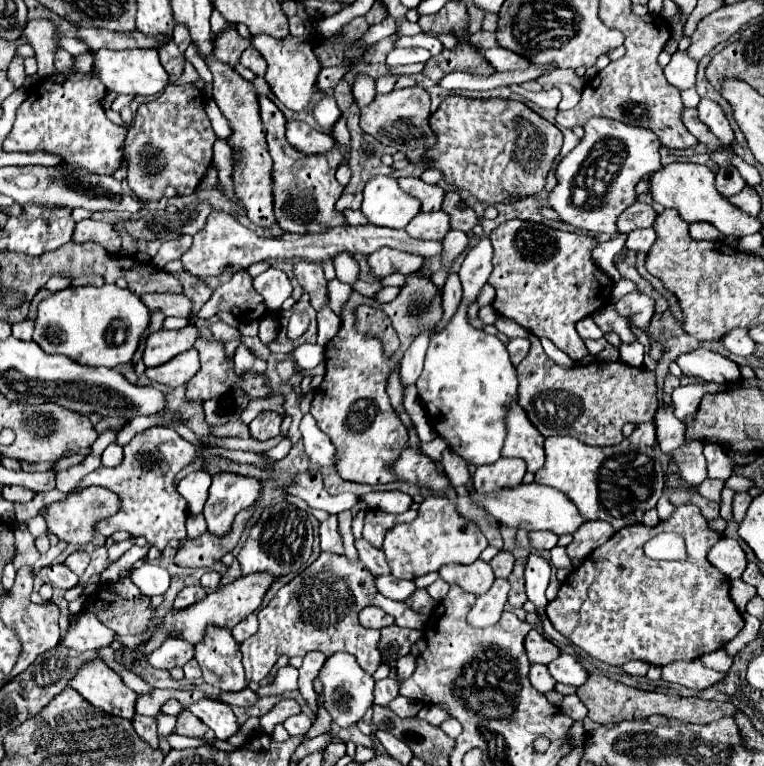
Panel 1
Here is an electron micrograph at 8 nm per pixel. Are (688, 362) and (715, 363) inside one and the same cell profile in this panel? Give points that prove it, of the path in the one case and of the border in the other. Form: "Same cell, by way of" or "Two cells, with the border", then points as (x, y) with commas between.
Same cell, by way of (702, 363)

